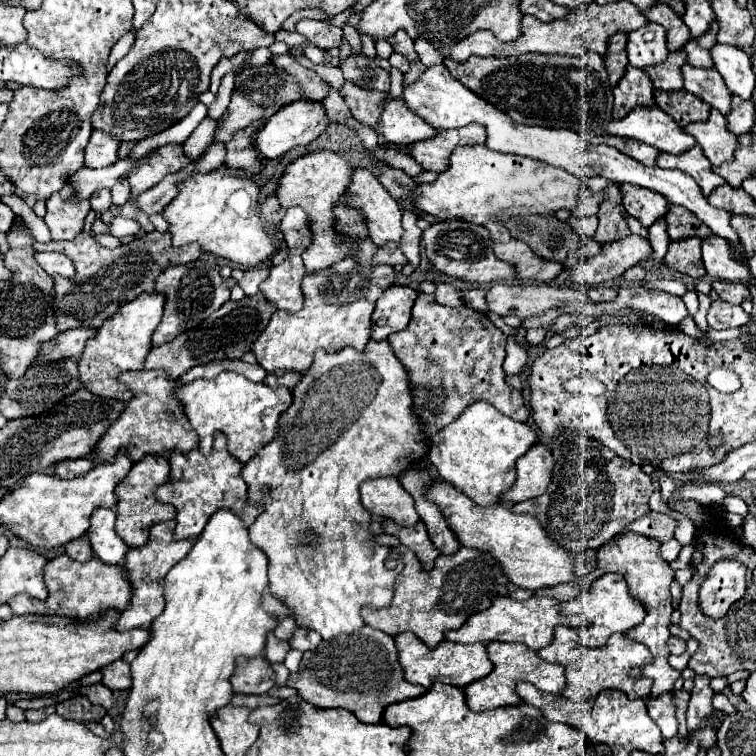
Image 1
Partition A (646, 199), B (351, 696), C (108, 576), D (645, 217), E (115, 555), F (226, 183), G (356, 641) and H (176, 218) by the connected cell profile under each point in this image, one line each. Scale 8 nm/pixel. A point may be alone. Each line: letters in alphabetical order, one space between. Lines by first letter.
A D
B G
C
E
F H

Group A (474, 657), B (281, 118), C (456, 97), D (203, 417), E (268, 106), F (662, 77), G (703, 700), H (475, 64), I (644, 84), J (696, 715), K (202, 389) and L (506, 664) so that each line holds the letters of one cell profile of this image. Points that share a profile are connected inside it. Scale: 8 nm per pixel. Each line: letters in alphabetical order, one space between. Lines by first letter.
A
B
C
D K
E
F
G J
H
I
L

